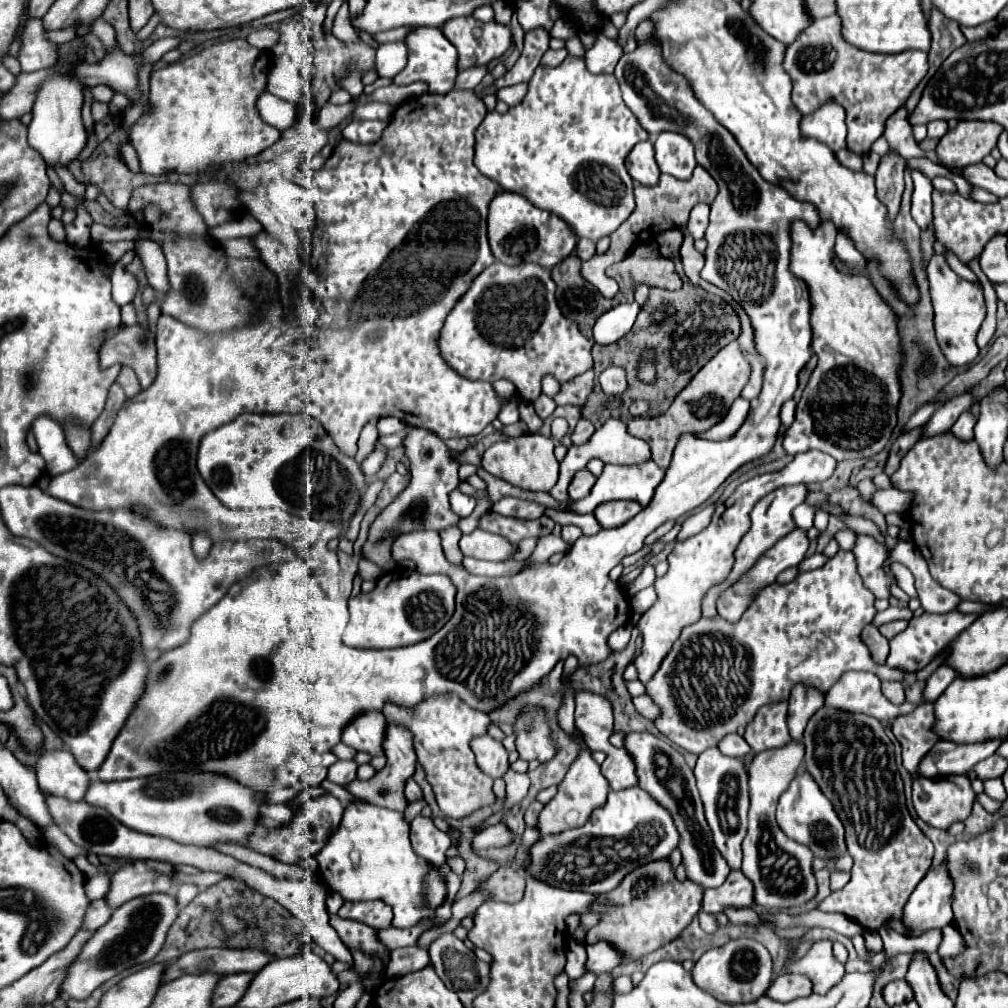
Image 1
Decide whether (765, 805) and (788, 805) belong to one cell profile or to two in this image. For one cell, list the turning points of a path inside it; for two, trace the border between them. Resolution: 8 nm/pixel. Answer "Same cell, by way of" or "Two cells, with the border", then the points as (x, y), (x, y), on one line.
Two cells, with the border (802, 770), (793, 778), (786, 792), (783, 792), (776, 807), (778, 827), (785, 833), (787, 838), (799, 844)

